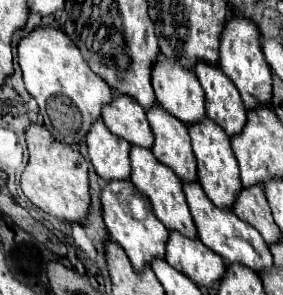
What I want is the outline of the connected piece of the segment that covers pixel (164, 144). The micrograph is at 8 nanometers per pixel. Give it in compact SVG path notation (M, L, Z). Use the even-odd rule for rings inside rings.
M156 106L148 112L148 122L156 136L152 146L156 160L172 168L182 182L196 182L196 158L190 146L188 128L184 128L180 120L172 120L168 112L160 112Z

